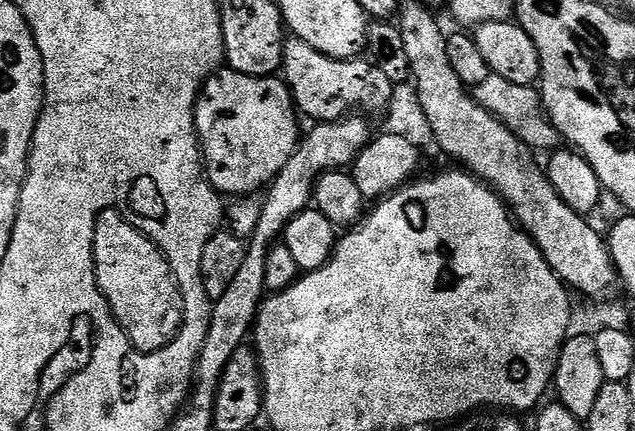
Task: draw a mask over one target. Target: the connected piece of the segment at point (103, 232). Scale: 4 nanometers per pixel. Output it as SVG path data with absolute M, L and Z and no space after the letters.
M107 210L99 216L94 225L94 275L98 289L106 297L110 311L119 322L126 337L131 340L146 338L145 353L154 354L174 340L184 325L186 316L186 297L182 294L182 284L170 262L162 254L161 248L153 240L141 234L139 230L123 218L117 210Z

